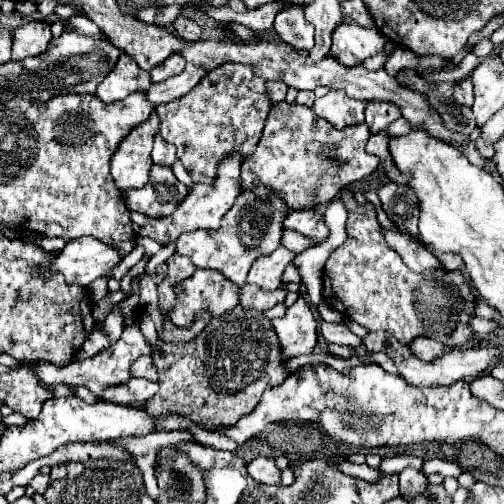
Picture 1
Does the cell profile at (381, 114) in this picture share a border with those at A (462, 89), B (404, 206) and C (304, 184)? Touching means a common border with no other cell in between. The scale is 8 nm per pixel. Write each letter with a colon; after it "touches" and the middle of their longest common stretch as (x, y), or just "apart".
A: apart
B: apart
C: touches (368, 127)

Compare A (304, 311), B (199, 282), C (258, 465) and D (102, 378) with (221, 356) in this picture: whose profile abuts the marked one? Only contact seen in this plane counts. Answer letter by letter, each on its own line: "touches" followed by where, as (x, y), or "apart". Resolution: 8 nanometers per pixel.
A: touches (278, 339)
B: touches (224, 312)
C: apart
D: touches (156, 348)

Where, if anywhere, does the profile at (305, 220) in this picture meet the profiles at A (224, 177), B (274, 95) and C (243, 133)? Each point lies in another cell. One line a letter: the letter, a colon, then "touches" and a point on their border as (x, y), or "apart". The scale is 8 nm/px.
A: apart
B: apart
C: apart

